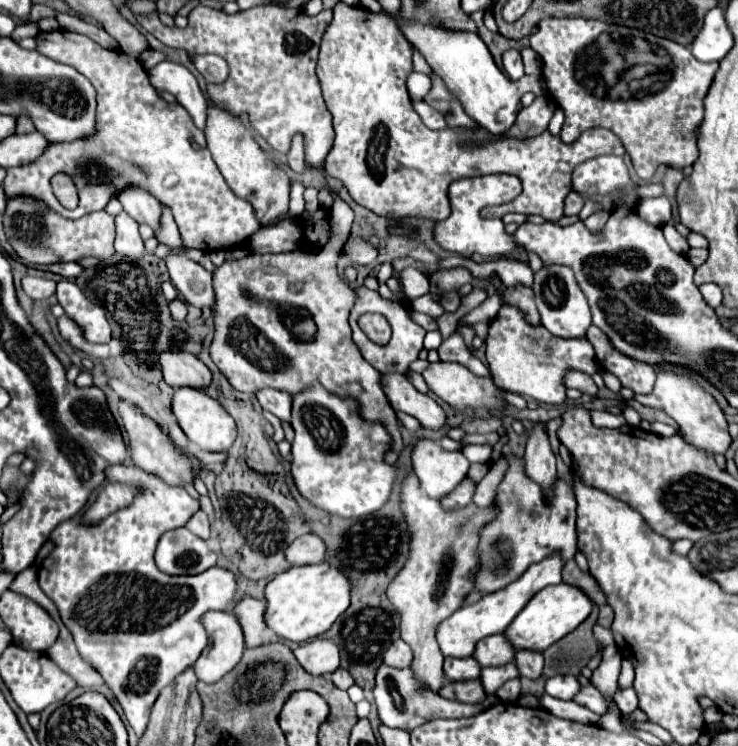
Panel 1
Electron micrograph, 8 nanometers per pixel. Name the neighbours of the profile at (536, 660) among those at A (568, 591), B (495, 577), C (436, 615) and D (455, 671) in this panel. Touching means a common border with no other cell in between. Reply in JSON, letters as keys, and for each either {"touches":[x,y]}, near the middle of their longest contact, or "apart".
{"A":{"touches":[529,650]},"B":"apart","C":"apart","D":"apart"}

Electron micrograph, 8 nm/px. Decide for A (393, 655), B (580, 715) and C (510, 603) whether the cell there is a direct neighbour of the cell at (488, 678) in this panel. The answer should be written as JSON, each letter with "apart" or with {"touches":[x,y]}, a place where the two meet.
{"A":"apart","B":"apart","C":"apart"}

